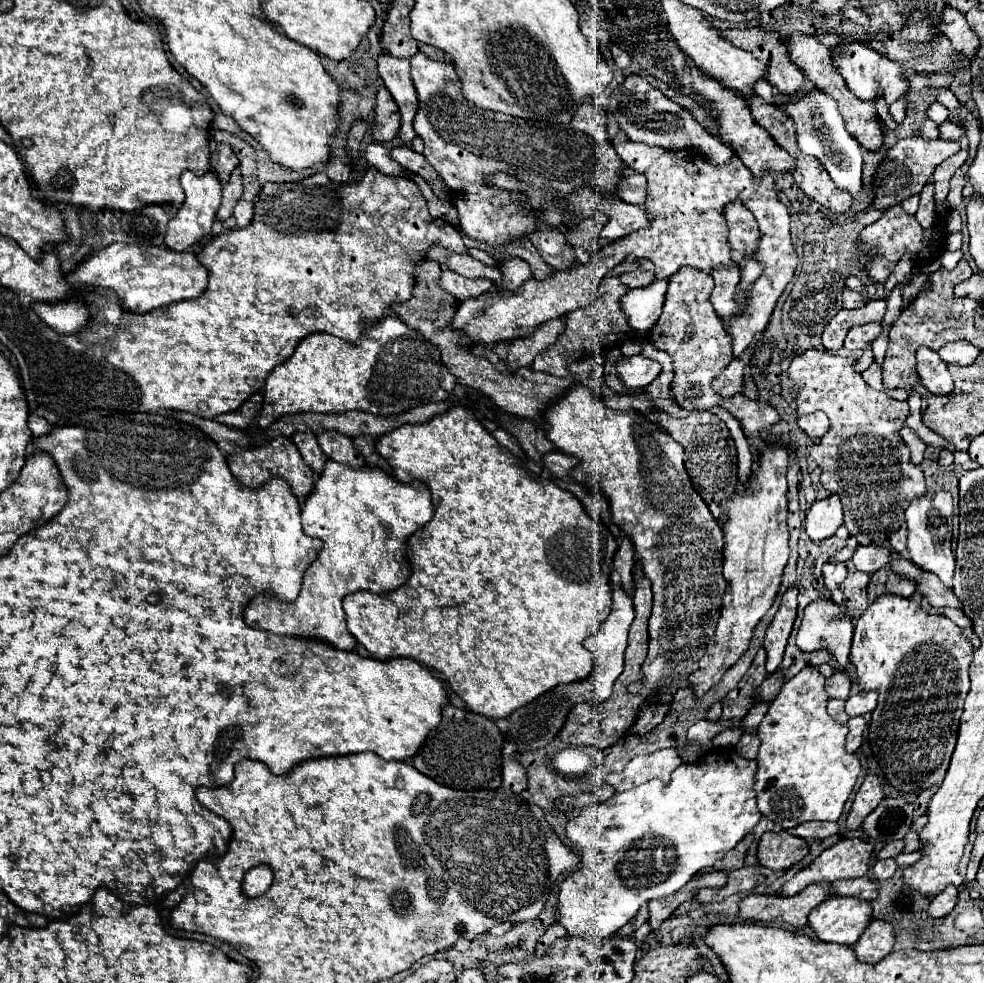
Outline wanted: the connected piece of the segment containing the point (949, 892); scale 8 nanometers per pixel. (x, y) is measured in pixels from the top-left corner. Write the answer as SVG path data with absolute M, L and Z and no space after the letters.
M945 887L929 905L929 917L933 919L941 919L945 915L951 913L951 909L957 903L957 887Z

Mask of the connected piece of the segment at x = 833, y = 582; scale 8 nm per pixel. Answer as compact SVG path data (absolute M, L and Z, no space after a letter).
M825 563L823 565L823 577L825 577L825 587L829 591L837 589L843 583L843 579L847 577L845 563Z

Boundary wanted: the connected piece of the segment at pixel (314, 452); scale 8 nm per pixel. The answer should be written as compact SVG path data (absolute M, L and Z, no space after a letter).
M297 431L297 433L291 435L291 439L293 439L293 443L297 445L297 449L299 449L303 461L305 461L315 473L321 473L323 463L325 463L323 459L327 459L327 457L323 455L323 451L321 451L321 447L319 447L319 443L317 443L315 433L311 433L311 431Z

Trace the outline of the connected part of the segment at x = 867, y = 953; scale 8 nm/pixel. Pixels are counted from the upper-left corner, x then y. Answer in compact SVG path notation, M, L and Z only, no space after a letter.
M871 921L863 935L853 945L853 951L859 961L875 965L879 963L893 947L893 927L887 921Z

